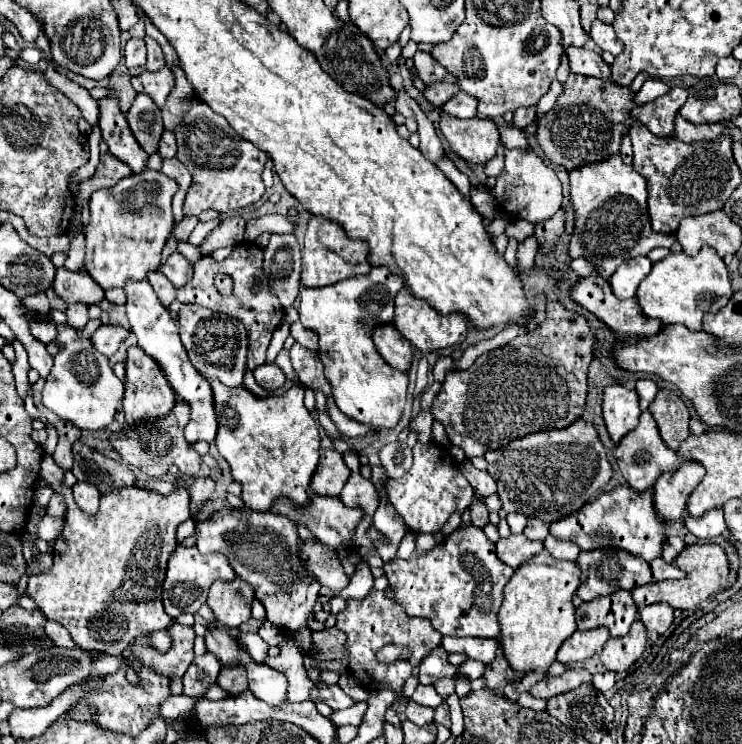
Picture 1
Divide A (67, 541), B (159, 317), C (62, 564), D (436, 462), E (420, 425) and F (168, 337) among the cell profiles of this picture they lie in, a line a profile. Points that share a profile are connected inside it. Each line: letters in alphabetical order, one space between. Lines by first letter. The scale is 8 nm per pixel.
A C
B F
D
E

